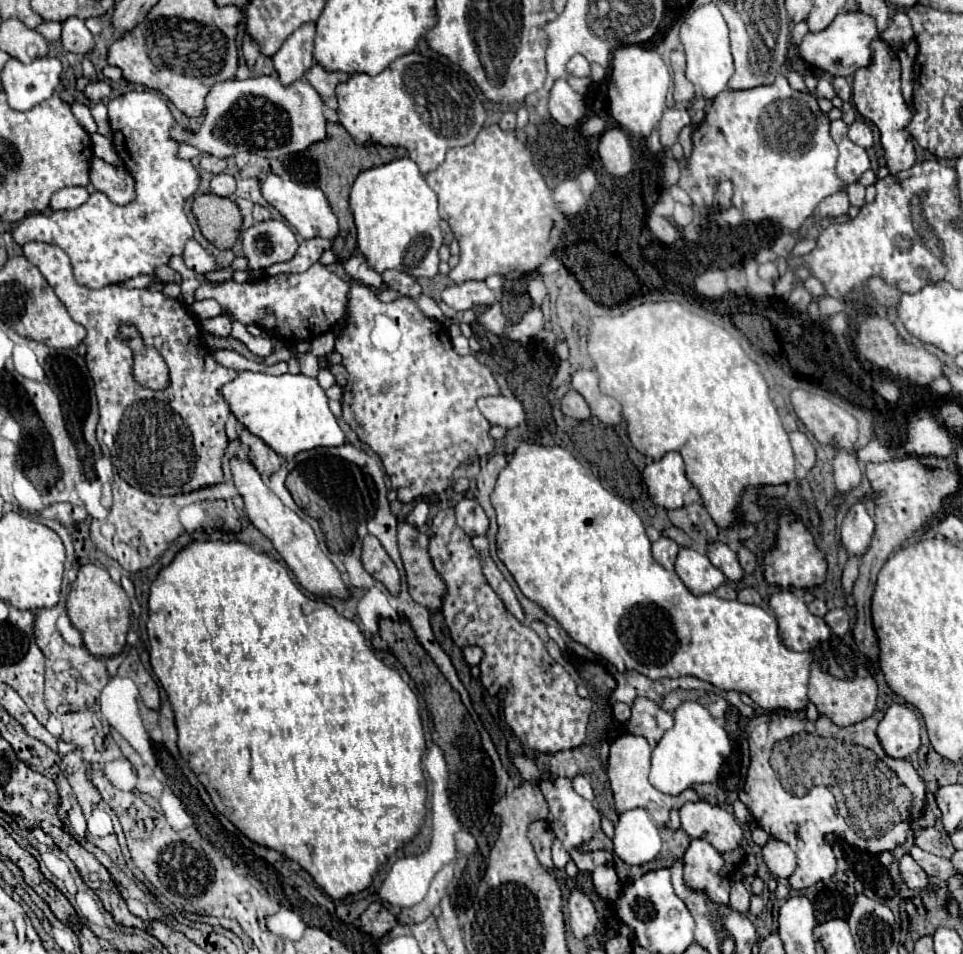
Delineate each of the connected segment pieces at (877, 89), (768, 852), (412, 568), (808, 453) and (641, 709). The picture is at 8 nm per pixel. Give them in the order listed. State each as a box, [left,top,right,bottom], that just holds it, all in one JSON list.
[[852,38,916,174],[762,836,796,878],[398,520,446,612],[790,432,816,470],[626,698,674,748]]

